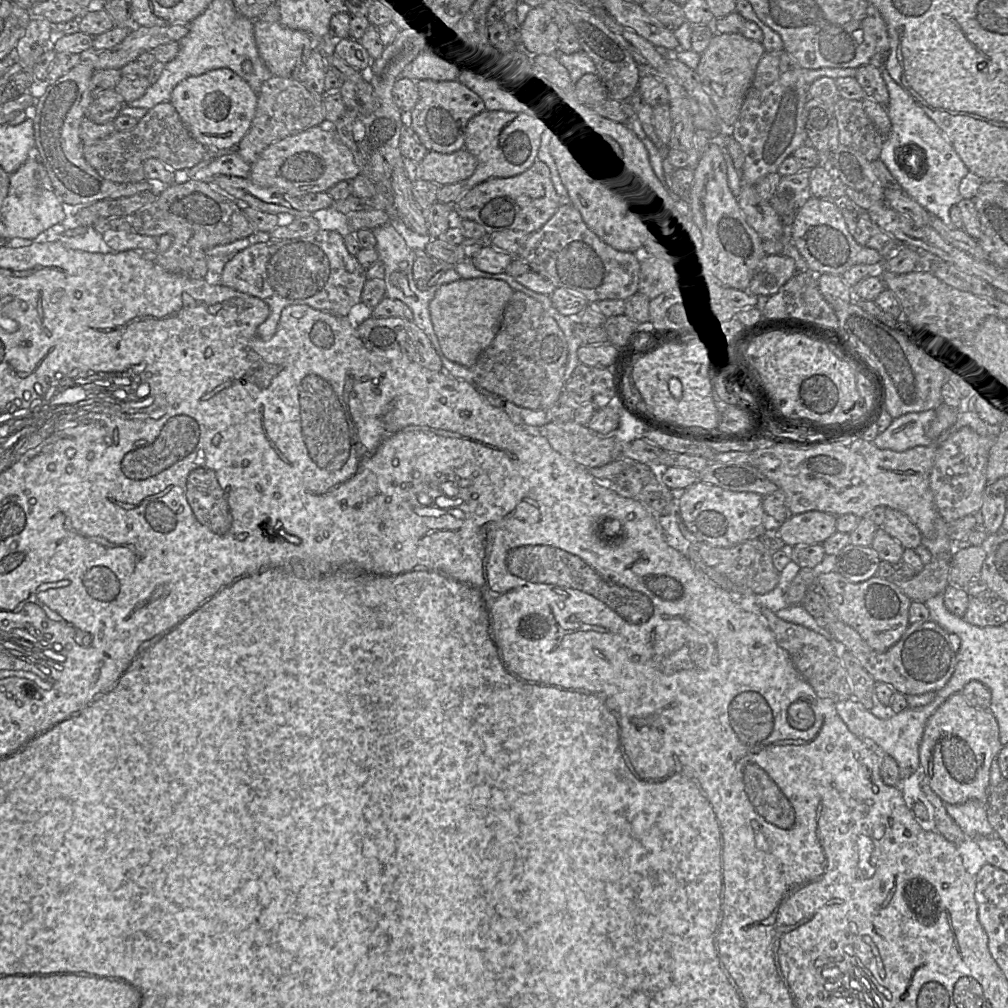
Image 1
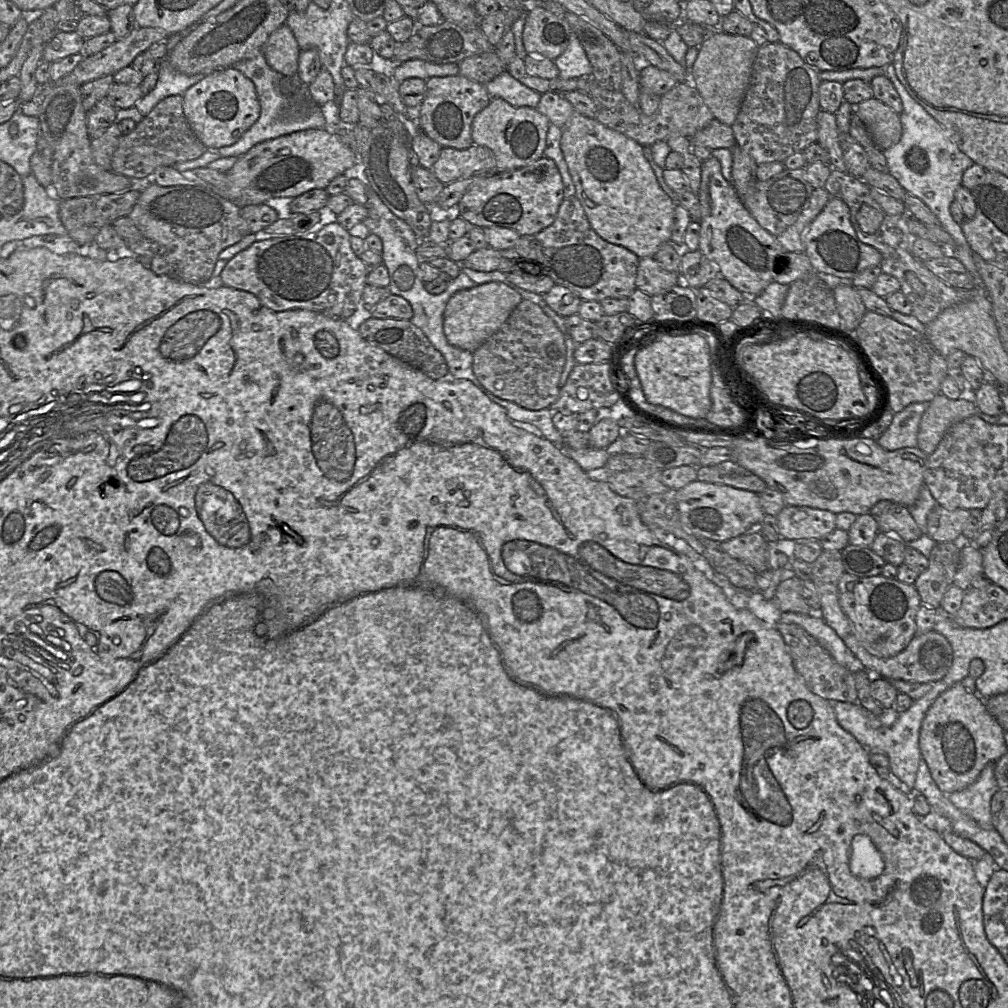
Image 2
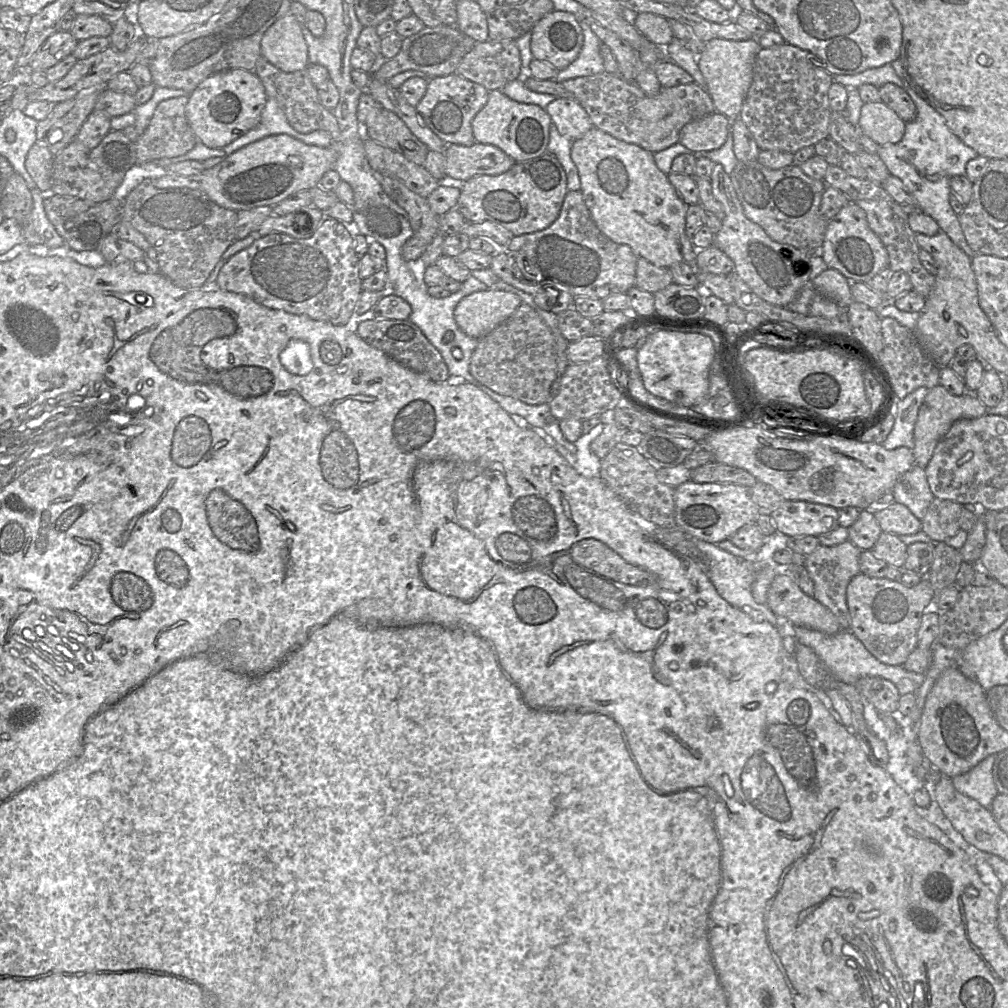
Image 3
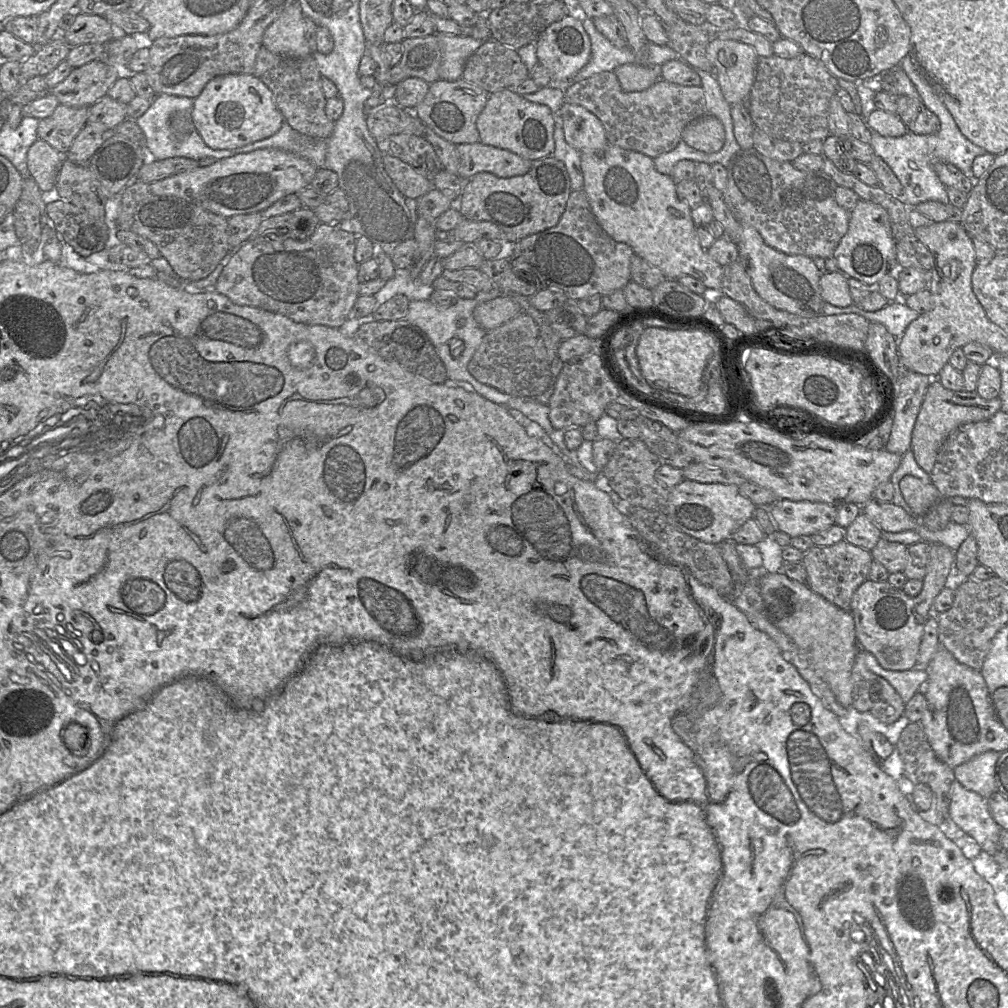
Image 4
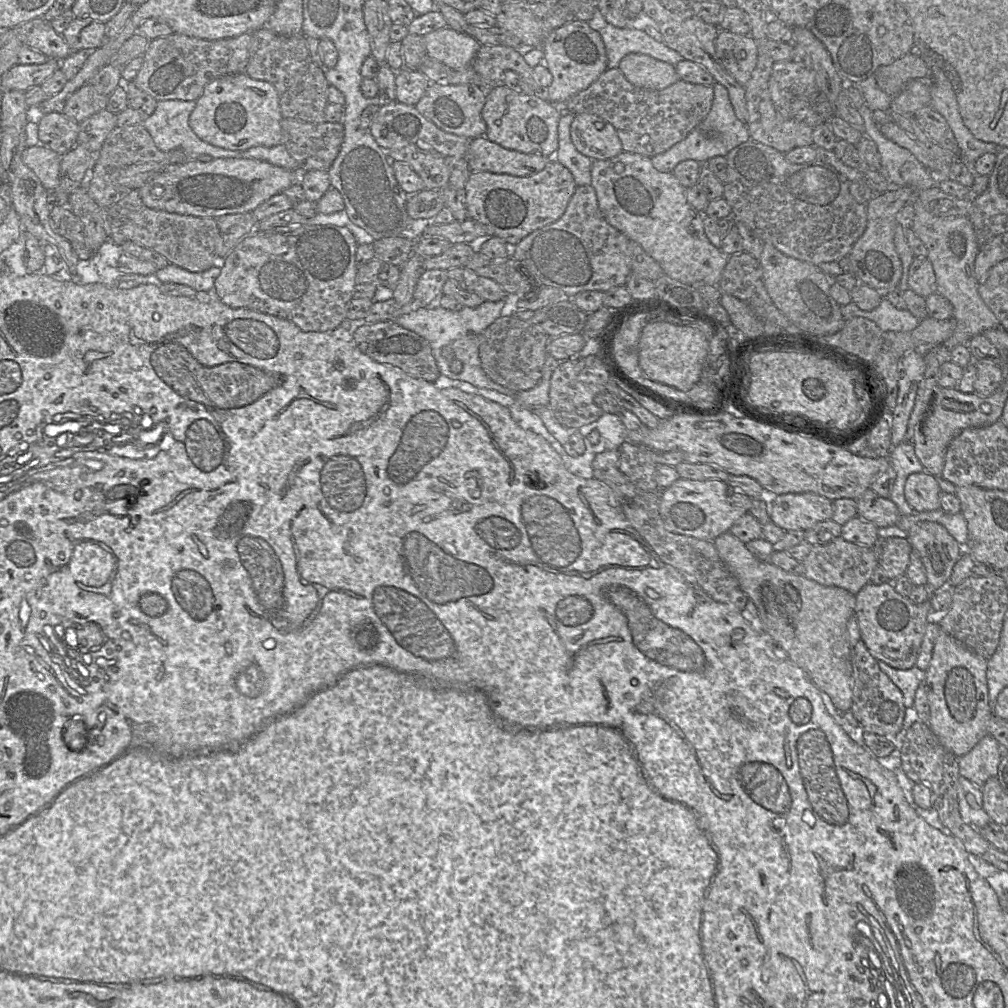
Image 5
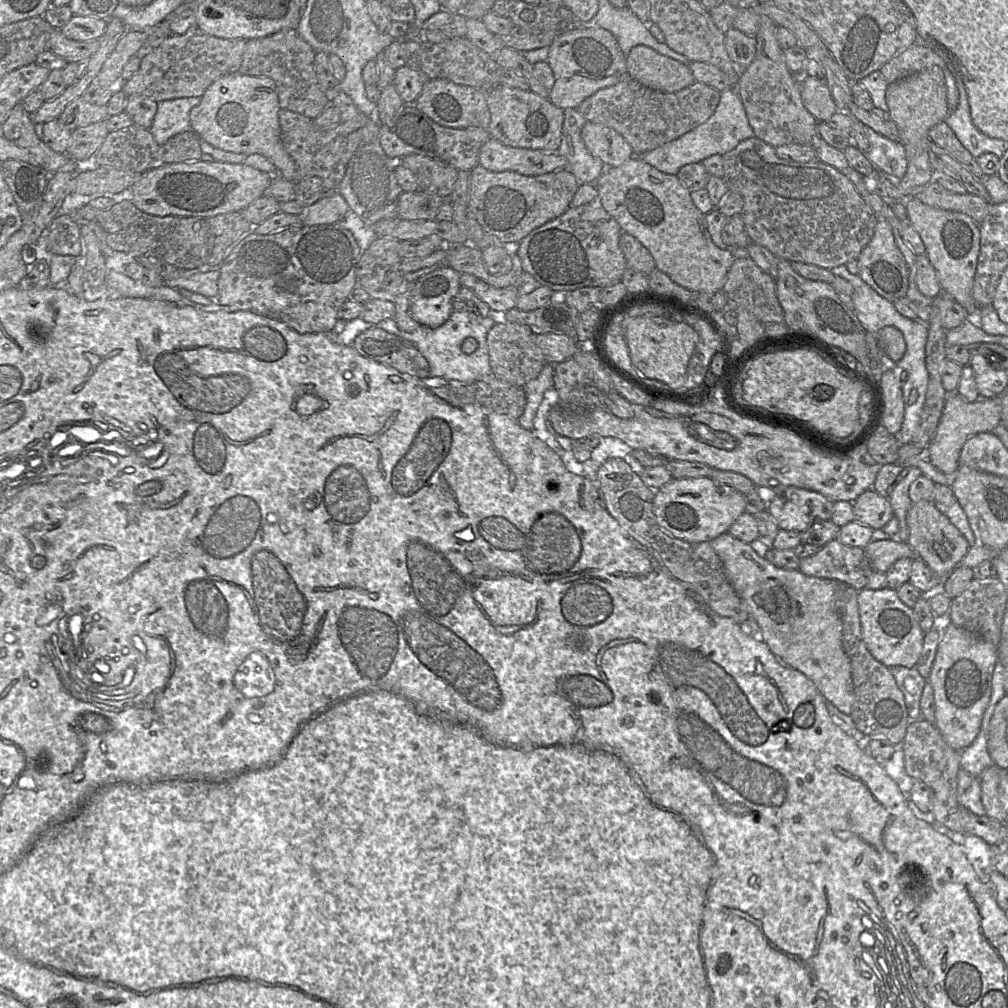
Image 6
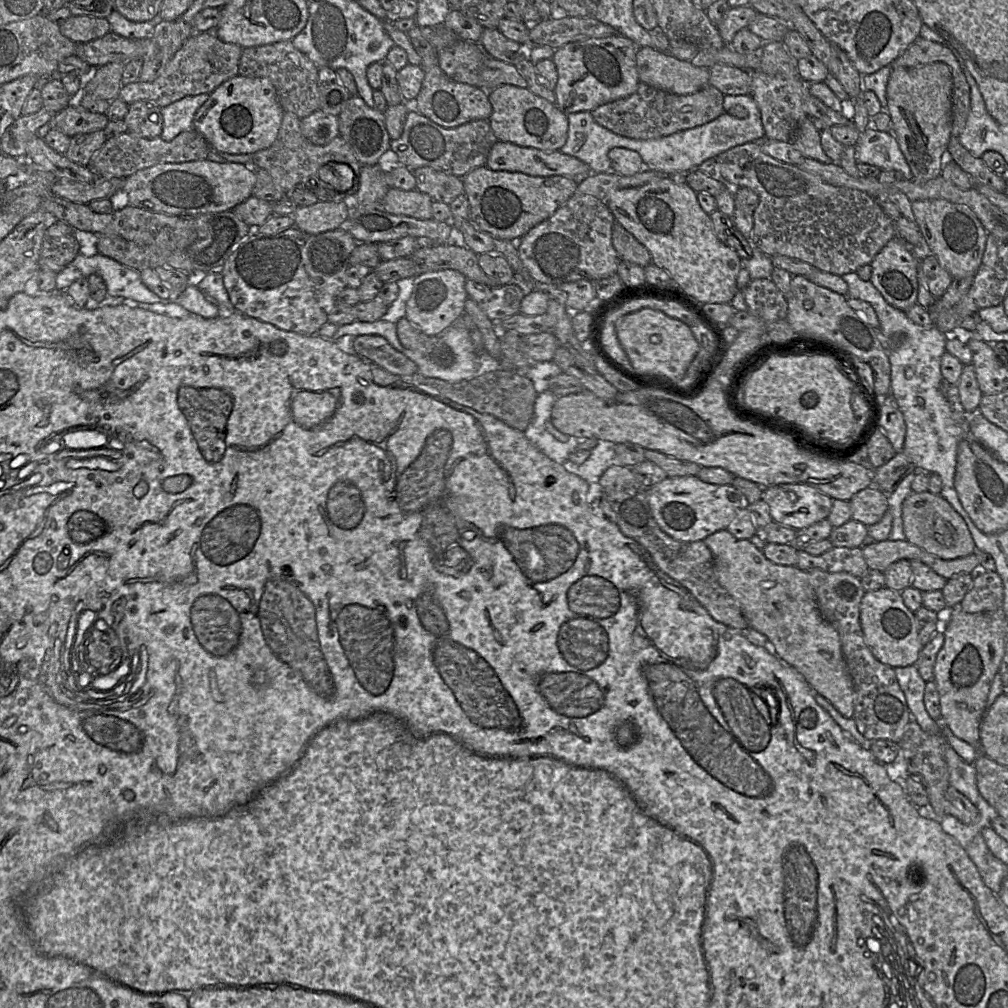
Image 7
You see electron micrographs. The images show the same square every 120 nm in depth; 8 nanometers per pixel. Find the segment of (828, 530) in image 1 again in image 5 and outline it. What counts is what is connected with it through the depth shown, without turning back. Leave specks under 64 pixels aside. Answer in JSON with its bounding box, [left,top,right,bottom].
[768,493,833,531]

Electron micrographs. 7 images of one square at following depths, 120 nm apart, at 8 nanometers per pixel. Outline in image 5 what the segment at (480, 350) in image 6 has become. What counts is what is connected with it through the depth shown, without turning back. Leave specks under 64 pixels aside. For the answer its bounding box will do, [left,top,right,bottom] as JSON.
[395,295,515,396]

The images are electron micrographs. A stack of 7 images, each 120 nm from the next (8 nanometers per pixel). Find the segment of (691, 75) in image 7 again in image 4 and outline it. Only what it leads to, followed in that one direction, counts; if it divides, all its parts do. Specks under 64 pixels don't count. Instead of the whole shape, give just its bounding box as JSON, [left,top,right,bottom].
[614,64,661,92]

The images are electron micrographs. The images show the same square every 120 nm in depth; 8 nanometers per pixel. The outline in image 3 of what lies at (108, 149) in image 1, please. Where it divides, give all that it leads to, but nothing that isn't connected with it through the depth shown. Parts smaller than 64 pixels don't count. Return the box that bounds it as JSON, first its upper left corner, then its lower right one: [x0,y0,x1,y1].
[134,95,198,165]

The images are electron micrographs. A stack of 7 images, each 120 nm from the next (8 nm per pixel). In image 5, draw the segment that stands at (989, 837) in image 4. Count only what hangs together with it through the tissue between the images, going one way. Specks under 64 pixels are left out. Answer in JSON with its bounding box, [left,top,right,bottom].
[957,776,991,829]

